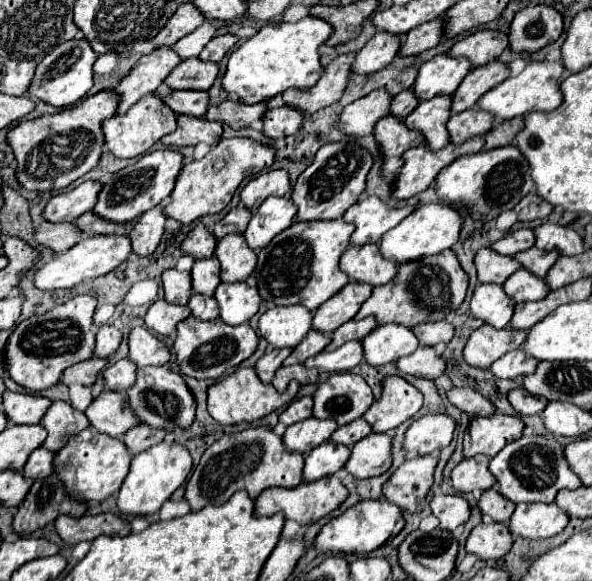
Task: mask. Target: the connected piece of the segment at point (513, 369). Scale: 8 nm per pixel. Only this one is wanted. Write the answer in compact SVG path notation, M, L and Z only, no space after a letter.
M514 349L514 351L502 355L490 367L490 371L498 379L512 379L512 381L516 381L518 377L524 377L524 375L534 373L536 371L536 365L538 363L534 363L534 359L526 359L526 355L522 355L522 349Z

